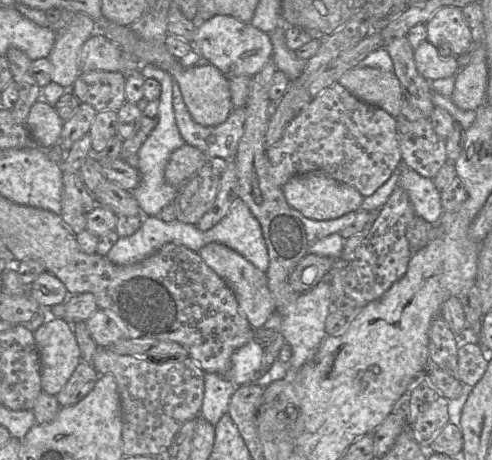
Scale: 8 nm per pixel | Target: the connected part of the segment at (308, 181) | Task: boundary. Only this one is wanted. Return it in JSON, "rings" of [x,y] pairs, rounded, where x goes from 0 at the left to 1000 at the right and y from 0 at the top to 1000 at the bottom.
{"rings":[[[652,372],[591,385],[575,402],[573,415],[589,450],[608,459],[616,470],[638,478],[675,478],[713,459],[726,459],[740,433],[740,426],[720,407],[693,398]]]}

